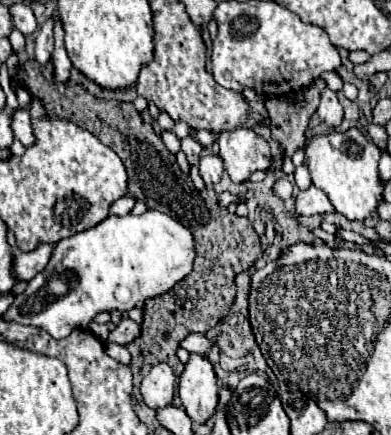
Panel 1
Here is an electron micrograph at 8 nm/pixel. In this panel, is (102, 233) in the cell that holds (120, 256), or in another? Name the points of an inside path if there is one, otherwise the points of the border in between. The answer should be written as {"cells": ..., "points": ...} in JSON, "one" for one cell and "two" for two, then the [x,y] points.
{"cells":"one","points":[[108,246]]}

